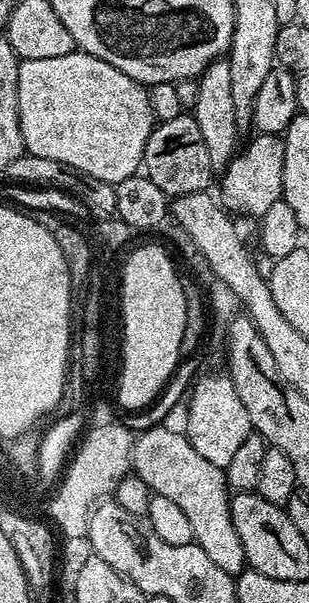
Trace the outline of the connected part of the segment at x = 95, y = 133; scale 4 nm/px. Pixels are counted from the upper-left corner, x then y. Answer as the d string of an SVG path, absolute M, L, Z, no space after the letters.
M80 49L67 53L67 57L20 60L17 104L19 129L28 154L63 161L63 165L71 165L83 173L91 173L91 177L99 177L99 181L114 185L142 170L145 146L155 126L149 93L142 84L127 77L127 73L115 69L115 65L107 65L107 61Z

